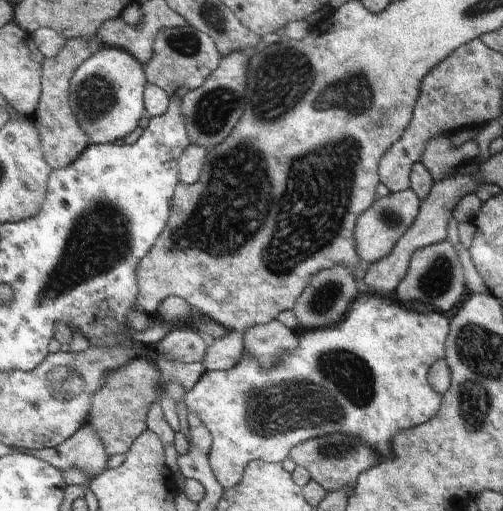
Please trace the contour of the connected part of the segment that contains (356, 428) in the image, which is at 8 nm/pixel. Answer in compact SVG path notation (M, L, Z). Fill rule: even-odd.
M361 289L357 298L353 298L345 316L335 324L316 329L297 329L298 345L294 351L283 353L278 360L278 363L267 368L263 366L255 357L252 357L248 350L243 348L237 361L237 364L224 371L205 371L199 382L193 386L191 390L185 393L183 402L188 408L187 412L193 411L200 418L200 421L205 424L207 430L212 436L212 445L208 452L208 463L212 468L214 477L219 481L223 489L234 487L243 476L244 468L248 462L254 460L262 460L268 463L281 463L285 458L290 456L290 450L315 437L322 437L331 433L345 433L350 437L359 437L366 445L369 445L374 451L378 452L379 456L391 454L392 436L397 431L414 427L430 418L433 418L440 409L442 396L439 396L432 386L427 382L427 372L431 368L431 364L435 364L446 355L445 341L450 331L450 320L443 312L436 311L434 308L429 310L429 313L422 314L416 311L406 309L393 296L376 295Z

